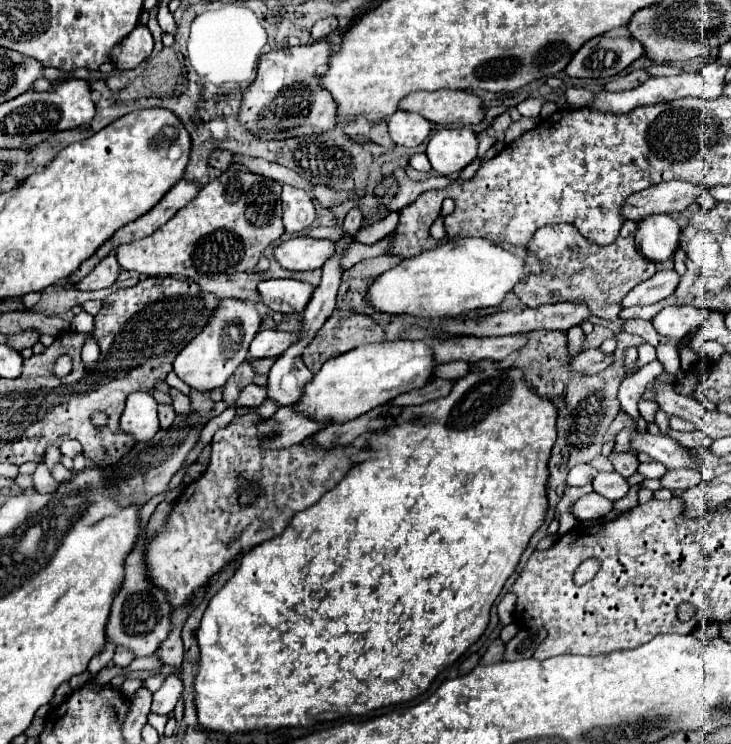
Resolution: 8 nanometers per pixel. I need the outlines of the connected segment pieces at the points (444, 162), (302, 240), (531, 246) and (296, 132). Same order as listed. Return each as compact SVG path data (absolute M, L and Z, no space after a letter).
M468 127L438 129L428 141L426 155L430 165L440 175L456 175L476 159L478 139Z
M308 235L284 239L274 247L274 259L290 271L318 269L330 255L334 255L334 243L330 239L314 239Z
M626 221L620 229L618 239L612 245L600 247L584 239L572 223L554 223L540 227L532 241L528 243L528 251L534 251L542 261L542 275L528 275L524 281L520 281L514 287L514 293L520 297L520 301L526 307L538 309L540 305L554 305L562 301L570 303L586 303L594 309L600 319L606 321L618 321L620 307L618 303L624 299L624 295L640 285L642 281L650 279L656 273L656 267L652 261L646 261L634 245L638 223Z
M316 41L312 45L290 47L262 55L258 63L258 75L244 91L240 107L240 121L244 127L260 139L288 139L332 129L340 119L338 107L332 95L320 87L320 79L328 71L332 47L334 45L330 41Z

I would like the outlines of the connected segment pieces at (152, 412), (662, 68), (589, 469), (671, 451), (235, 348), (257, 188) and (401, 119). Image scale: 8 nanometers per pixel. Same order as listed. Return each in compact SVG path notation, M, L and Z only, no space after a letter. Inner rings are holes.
M132 393L126 399L126 409L120 419L120 429L134 441L148 441L160 431L158 403L150 393Z
M652 65L652 67L646 67L648 75L650 77L664 77L664 75L678 75L682 73L680 67L672 67L672 65Z
M576 465L570 469L568 473L568 487L580 487L580 485L588 485L592 483L592 479L596 477L596 469L592 465Z
M632 431L630 449L648 453L652 459L662 461L668 469L676 469L676 467L684 467L684 465L688 465L688 467L698 465L690 451L680 449L674 439L664 437L664 435L650 435L650 433Z
M232 297L218 299L216 311L212 311L208 323L202 331L176 355L174 371L176 375L194 389L210 391L222 387L236 367L246 359L246 351L254 335L260 331L260 325L266 317L266 305L262 301L240 301Z
M228 169L218 179L206 183L194 201L152 235L120 245L116 249L118 263L122 269L140 275L178 275L194 281L218 273L252 271L262 251L284 233L280 187L274 179Z
M396 111L390 119L388 119L388 131L390 137L396 145L404 145L404 147L416 147L420 145L428 133L430 133L432 125L416 115L416 113L404 113L404 111Z

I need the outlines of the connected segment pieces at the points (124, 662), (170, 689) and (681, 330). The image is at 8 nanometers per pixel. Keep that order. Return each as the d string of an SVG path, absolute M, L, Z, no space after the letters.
M116 647L116 653L114 653L114 663L116 663L116 667L126 669L126 667L132 663L132 659L134 659L134 655L132 655L128 649Z
M170 675L164 681L164 685L152 694L151 712L158 715L168 715L174 709L180 693L182 693L182 681L180 681L180 677Z
M684 305L684 307L666 307L662 309L654 319L654 327L660 335L668 339L684 339L688 333L696 331L700 323L706 319L706 313L700 311L698 307Z

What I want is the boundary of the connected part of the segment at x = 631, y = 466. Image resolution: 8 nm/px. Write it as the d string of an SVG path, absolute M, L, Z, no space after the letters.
M612 451L612 465L622 477L630 477L638 469L638 459L630 451L624 451L624 453Z

